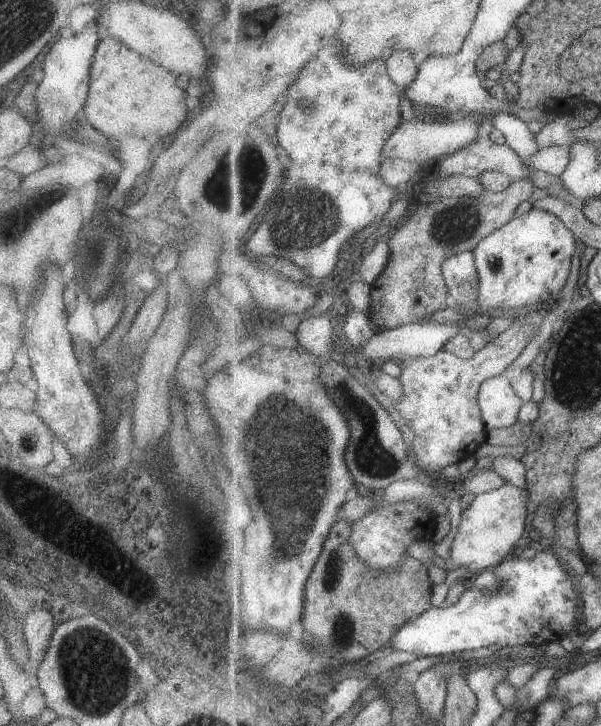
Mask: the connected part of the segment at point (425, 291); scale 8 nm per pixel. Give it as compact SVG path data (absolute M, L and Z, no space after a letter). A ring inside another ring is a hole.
M525 178L513 181L512 186L504 192L486 191L480 194L480 198L443 198L430 206L419 205L416 214L409 221L401 222L393 231L393 235L390 235L391 257L385 270L372 284L373 298L369 314L376 328L385 331L408 323L428 320L427 317L432 317L435 312L450 307L452 296L444 274L446 260L458 256L461 252L476 250L484 238L508 224L520 204L524 204L526 200L531 201L536 190L536 182Z

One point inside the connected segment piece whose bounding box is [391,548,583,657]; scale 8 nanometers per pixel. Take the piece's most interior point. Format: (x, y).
(539, 601)

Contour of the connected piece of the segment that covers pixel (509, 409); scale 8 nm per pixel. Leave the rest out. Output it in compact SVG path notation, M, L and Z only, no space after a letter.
M506 375L489 378L482 385L481 407L489 430L516 426L524 403Z

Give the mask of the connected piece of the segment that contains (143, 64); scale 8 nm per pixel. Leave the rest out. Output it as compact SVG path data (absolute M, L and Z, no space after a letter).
M106 36L99 43L98 50L94 52L90 66L88 102L84 106L88 122L107 137L129 135L130 137L146 138L150 134L156 134L167 140L172 138L178 131L178 126L188 116L186 94L182 88L176 86L174 74L168 74L168 70L164 70L156 64L159 63L130 50L128 46L124 46L114 37Z

